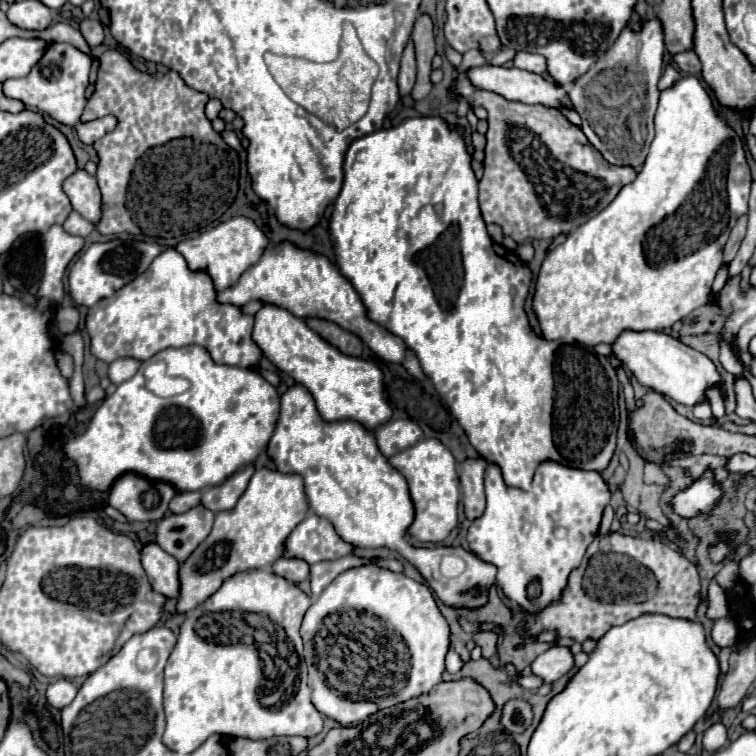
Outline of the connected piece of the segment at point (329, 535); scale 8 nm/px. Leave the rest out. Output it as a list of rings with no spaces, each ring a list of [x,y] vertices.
[[[310,513],[286,539],[286,553],[304,559],[306,563],[332,561],[348,555],[354,547],[344,543],[340,535],[336,535],[332,523],[328,519]]]

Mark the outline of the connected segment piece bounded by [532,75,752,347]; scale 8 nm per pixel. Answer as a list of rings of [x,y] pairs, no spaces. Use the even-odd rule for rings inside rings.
[[[684,75],[682,79],[672,83],[668,89],[660,91],[660,103],[658,103],[658,111],[656,111],[656,135],[654,135],[654,141],[650,143],[650,151],[648,151],[646,161],[644,161],[642,169],[638,171],[636,179],[632,183],[624,185],[620,189],[620,193],[616,195],[616,199],[606,209],[602,209],[590,221],[582,223],[574,233],[568,235],[568,239],[562,245],[552,249],[540,267],[532,305],[534,305],[534,313],[540,321],[542,337],[578,341],[578,343],[584,343],[590,347],[594,347],[598,343],[610,345],[612,339],[616,339],[616,335],[620,335],[620,331],[626,331],[626,329],[664,331],[664,329],[670,329],[676,321],[686,319],[694,307],[706,305],[710,289],[712,289],[712,281],[714,281],[718,269],[722,267],[722,249],[726,245],[728,233],[736,225],[738,217],[748,211],[750,181],[752,179],[750,179],[750,167],[748,167],[746,153],[744,153],[744,143],[738,137],[738,133],[728,125],[728,121],[720,115],[720,111],[716,109],[712,97],[708,95],[708,91],[700,83],[700,79],[694,75]]]

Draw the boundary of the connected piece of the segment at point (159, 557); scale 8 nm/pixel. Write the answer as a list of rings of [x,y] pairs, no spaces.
[[[150,543],[142,549],[142,567],[148,575],[152,589],[166,599],[176,599],[180,595],[180,577],[178,563],[166,551],[160,551],[156,543]]]

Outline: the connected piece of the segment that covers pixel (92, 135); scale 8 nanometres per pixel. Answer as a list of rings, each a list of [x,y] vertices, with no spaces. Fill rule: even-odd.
[[[52,43],[46,49],[40,63],[36,63],[36,67],[30,71],[30,75],[26,75],[22,79],[6,79],[4,81],[4,95],[12,97],[12,99],[20,99],[26,107],[36,109],[40,113],[48,113],[52,119],[74,127],[78,131],[80,141],[86,145],[92,145],[106,133],[114,131],[116,119],[102,117],[102,119],[98,119],[98,123],[80,123],[80,115],[86,105],[84,91],[88,87],[90,67],[92,67],[90,55],[82,53],[80,49],[76,49],[70,43]]]

